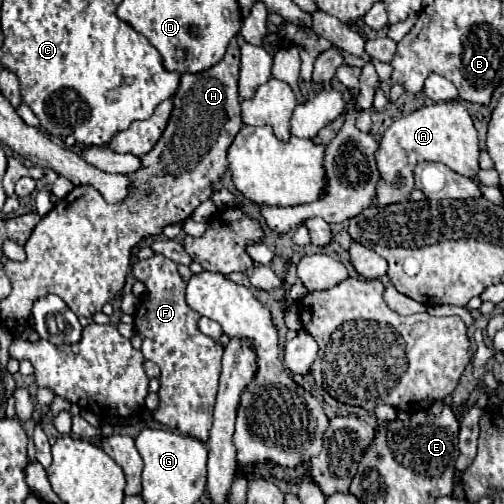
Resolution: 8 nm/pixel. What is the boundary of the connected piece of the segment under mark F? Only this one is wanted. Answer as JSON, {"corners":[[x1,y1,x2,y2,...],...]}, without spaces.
{"corners":[[152,256,134,264,134,276,142,280,148,288,148,294,142,296,136,312,134,326,136,334,142,338,142,354,146,360,152,360,160,366,160,406,154,410,154,420,178,430,186,436,192,436,200,442,208,440,212,428,212,410,218,392,220,360,222,348,208,336,198,330,198,318,184,298,186,282,178,274,178,266,164,258]]}

